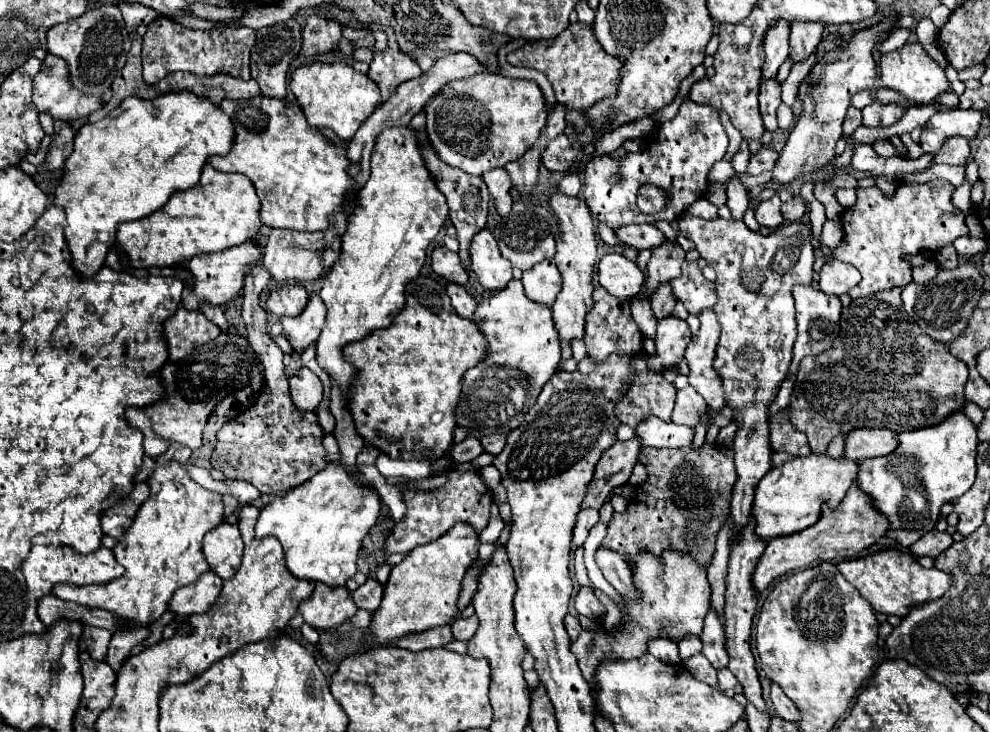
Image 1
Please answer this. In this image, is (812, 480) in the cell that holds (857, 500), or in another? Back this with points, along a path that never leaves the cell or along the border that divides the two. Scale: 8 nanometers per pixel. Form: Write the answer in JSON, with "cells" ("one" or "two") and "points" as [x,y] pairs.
{"cells":"two","points":[[796,533],[806,528],[811,528],[818,522],[823,505],[838,506],[842,498],[848,493],[852,482],[857,481]]}

